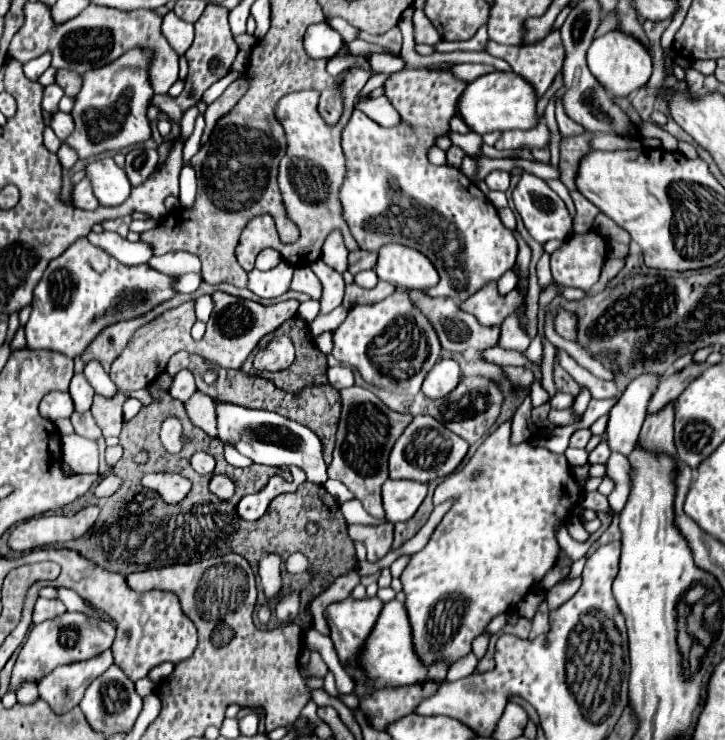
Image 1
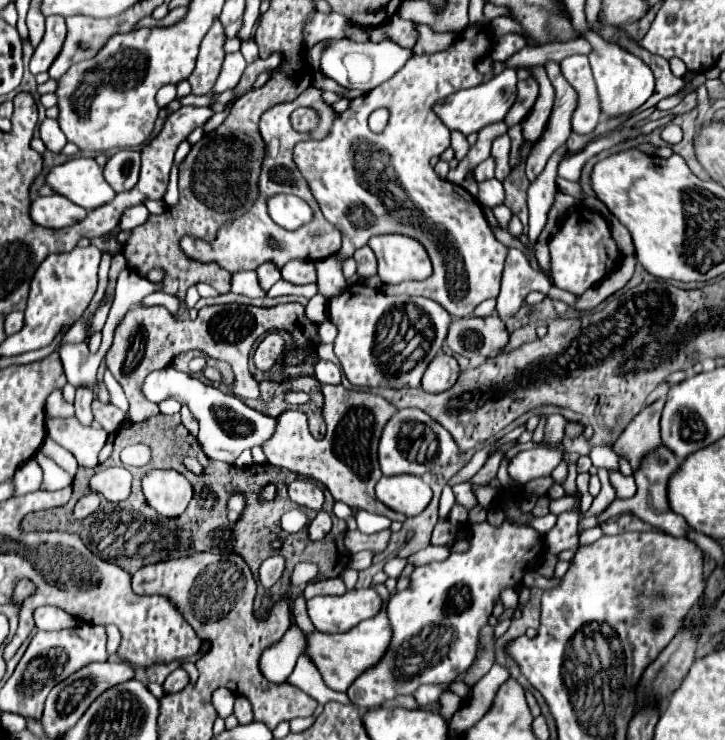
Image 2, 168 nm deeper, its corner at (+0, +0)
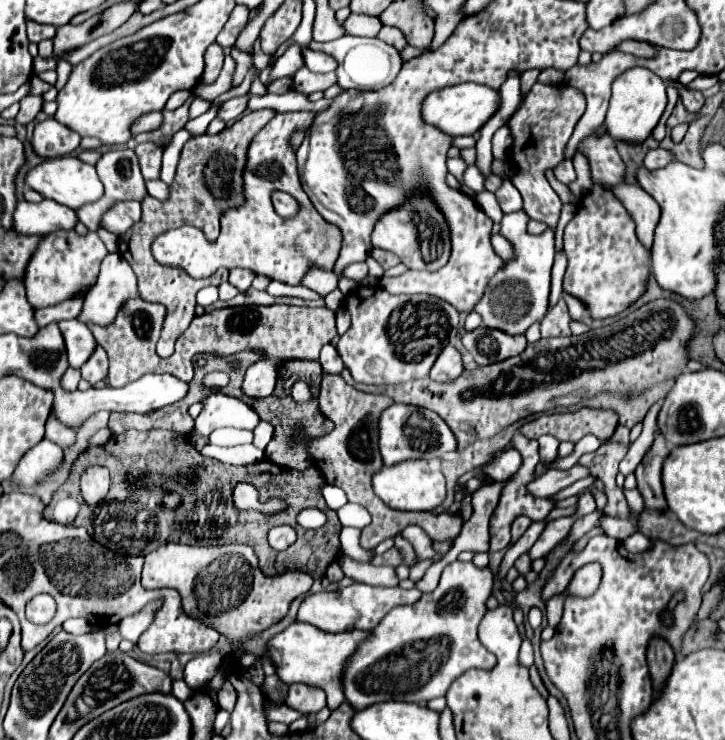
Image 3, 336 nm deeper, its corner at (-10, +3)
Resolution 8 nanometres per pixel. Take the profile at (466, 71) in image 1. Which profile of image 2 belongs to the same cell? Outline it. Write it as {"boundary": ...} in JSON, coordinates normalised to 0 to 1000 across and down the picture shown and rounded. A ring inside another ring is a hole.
{"boundary":[[[797,51],[797,54],[786,54],[786,57],[770,57],[770,59],[748,59],[748,62],[726,62],[726,65],[720,65],[717,70],[712,70],[703,81],[698,81],[698,84],[679,84],[679,100],[676,100],[676,105],[681,103],[681,100],[690,100],[692,95],[698,95],[698,92],[728,92],[728,89],[750,89],[753,84],[759,84],[759,81],[764,81],[764,84],[775,84],[781,76],[786,76],[786,73],[811,73],[814,70],[814,59],[806,54],[806,51]]]}

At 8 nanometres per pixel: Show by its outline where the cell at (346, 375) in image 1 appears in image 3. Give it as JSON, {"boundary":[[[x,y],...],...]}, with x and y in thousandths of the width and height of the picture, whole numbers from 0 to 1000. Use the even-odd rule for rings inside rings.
{"boundary":[[[458,464],[447,466],[447,472],[441,474],[441,485],[439,488],[441,488],[447,504],[469,504],[474,499],[472,485],[469,485],[469,480],[466,480],[466,474],[463,474],[463,469]]]}

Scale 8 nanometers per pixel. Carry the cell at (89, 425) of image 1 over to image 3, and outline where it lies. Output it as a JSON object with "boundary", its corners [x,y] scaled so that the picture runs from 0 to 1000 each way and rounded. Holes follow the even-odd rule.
{"boundary":[[[132,466],[127,482],[113,493],[113,509],[121,512],[124,518],[132,518],[138,512],[143,512],[149,504],[149,482],[143,477],[143,472],[138,472],[138,466]]]}

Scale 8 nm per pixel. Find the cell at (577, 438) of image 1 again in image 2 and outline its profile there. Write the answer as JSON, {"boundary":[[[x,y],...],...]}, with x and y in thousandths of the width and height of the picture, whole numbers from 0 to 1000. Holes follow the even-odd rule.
{"boundary":[[[817,603],[814,605],[814,622],[819,624],[819,630],[825,632],[836,632],[836,635],[844,635],[844,632],[852,632],[852,622],[844,611],[839,611],[839,605],[825,605],[825,603]]]}

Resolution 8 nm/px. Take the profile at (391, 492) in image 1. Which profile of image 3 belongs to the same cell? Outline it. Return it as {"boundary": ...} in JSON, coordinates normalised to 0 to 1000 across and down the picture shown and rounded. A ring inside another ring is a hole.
{"boundary":[[[588,620],[552,623],[541,631],[527,631],[513,642],[516,666],[541,688],[549,691],[593,691],[615,674],[615,650],[607,634],[596,631]]]}

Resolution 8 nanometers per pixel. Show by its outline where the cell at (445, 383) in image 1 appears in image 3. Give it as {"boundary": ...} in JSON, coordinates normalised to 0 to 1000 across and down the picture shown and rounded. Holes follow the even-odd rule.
{"boundary":[[[615,466],[615,472],[604,480],[601,491],[596,493],[593,509],[596,509],[599,515],[623,515],[623,512],[632,509],[637,501],[640,501],[640,496],[637,496],[634,477],[632,477],[623,466]]]}

